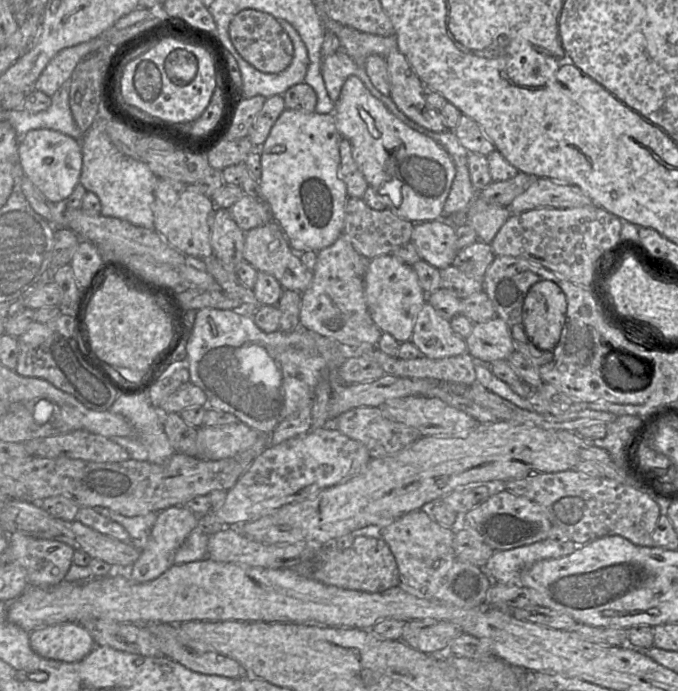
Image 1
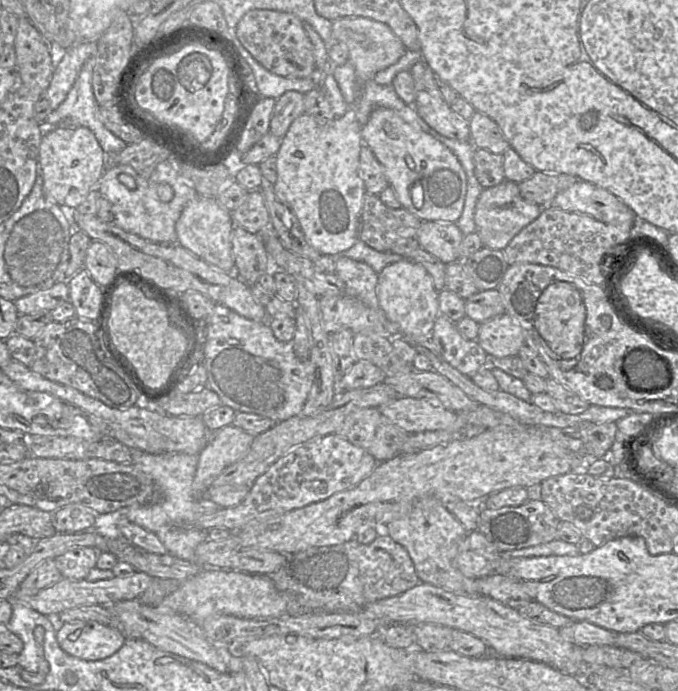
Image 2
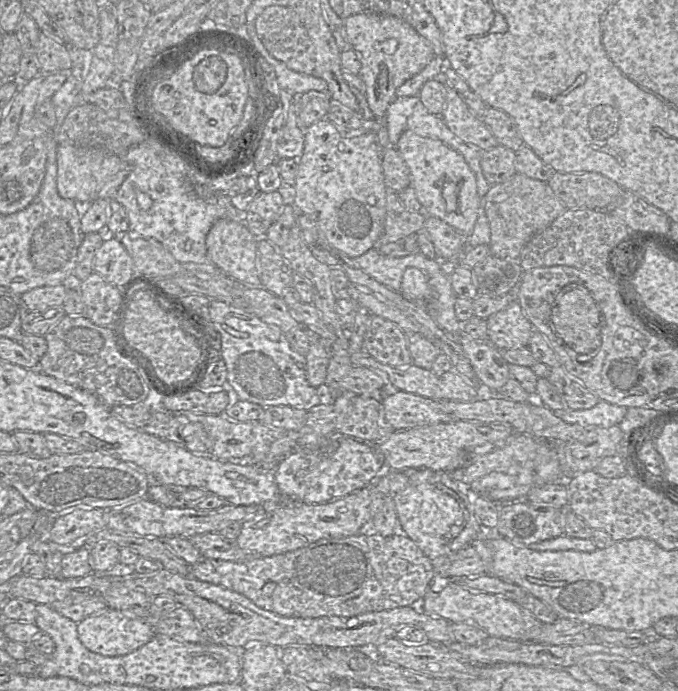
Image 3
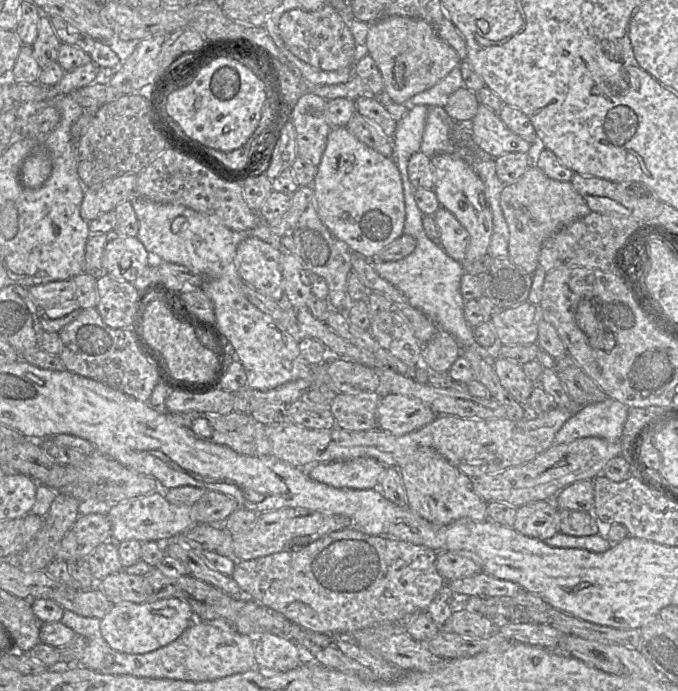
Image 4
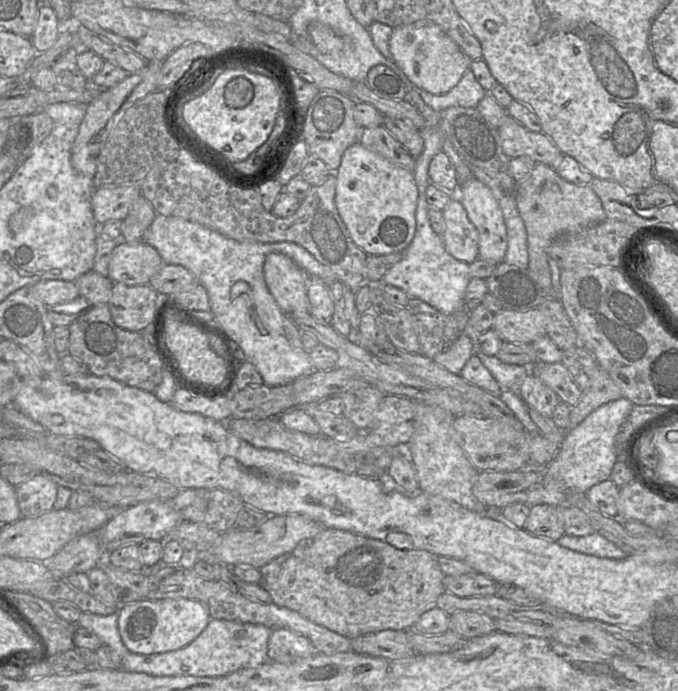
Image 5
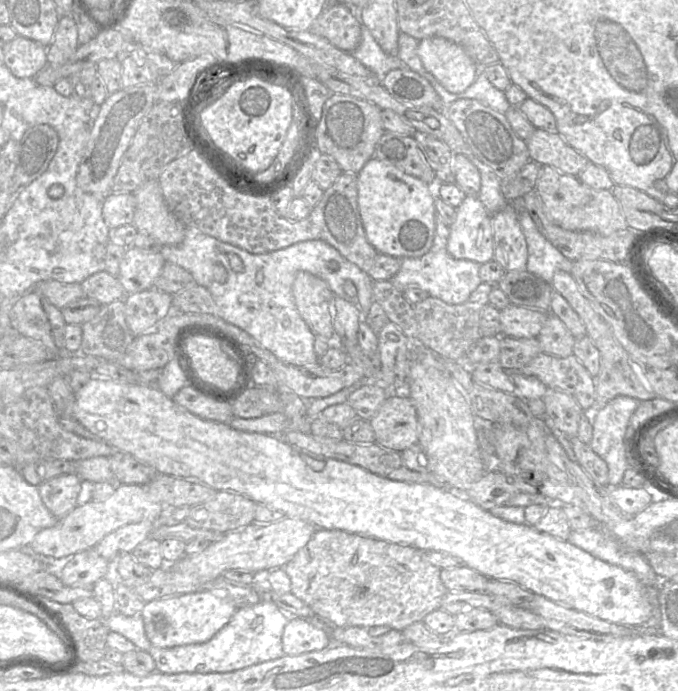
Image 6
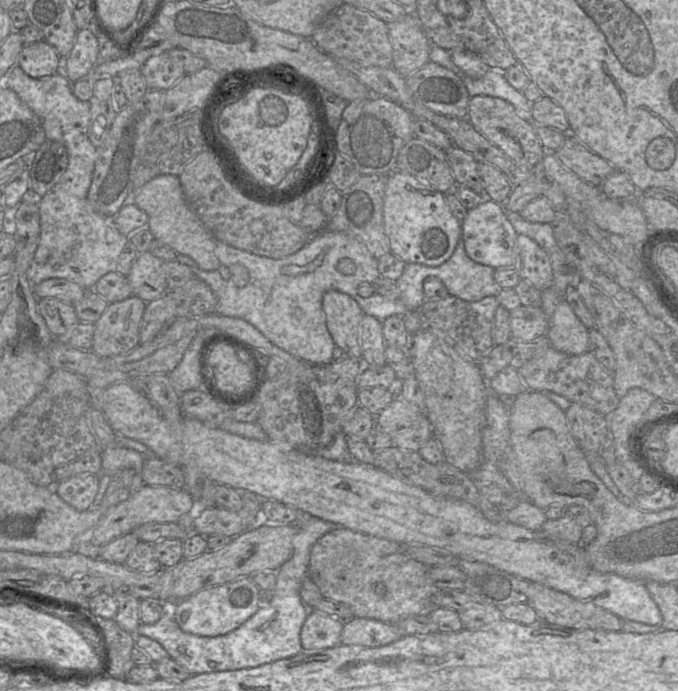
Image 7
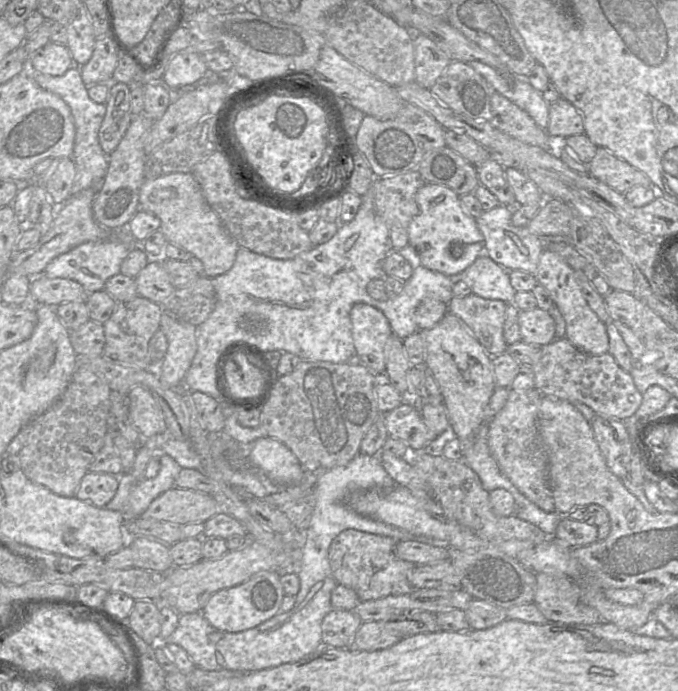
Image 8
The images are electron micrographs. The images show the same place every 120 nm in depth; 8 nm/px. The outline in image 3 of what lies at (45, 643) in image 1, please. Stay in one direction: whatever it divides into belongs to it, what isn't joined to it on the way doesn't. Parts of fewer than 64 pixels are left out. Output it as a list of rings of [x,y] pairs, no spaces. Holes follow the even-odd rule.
[[[110,607],[78,622],[77,633],[79,640],[88,650],[109,657],[129,654],[156,635],[149,621],[128,616]]]

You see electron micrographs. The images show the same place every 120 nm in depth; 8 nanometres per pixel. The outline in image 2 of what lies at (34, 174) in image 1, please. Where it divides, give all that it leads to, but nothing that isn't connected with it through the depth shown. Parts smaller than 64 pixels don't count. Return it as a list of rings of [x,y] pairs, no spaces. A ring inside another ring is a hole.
[[[78,127],[75,129],[55,128],[51,131],[44,133],[42,140],[41,140],[41,144],[40,144],[40,149],[39,149],[38,174],[41,174],[43,178],[43,188],[44,188],[44,192],[46,193],[47,197],[59,206],[77,208],[86,199],[89,192],[93,190],[94,188],[96,188],[104,170],[107,167],[107,157],[108,157],[108,154],[101,148],[95,135],[88,128],[85,128],[85,127]]]

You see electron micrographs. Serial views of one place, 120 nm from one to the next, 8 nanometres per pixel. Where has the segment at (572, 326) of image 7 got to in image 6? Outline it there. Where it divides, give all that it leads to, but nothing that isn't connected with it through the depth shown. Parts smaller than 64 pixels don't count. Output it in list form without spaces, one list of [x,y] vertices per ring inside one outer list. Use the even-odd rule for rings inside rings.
[[[547,312],[547,320],[537,338],[543,353],[559,358],[571,356],[576,342],[565,324],[550,312]]]

